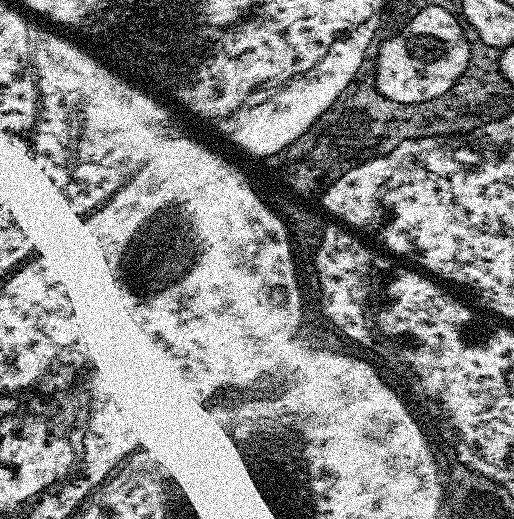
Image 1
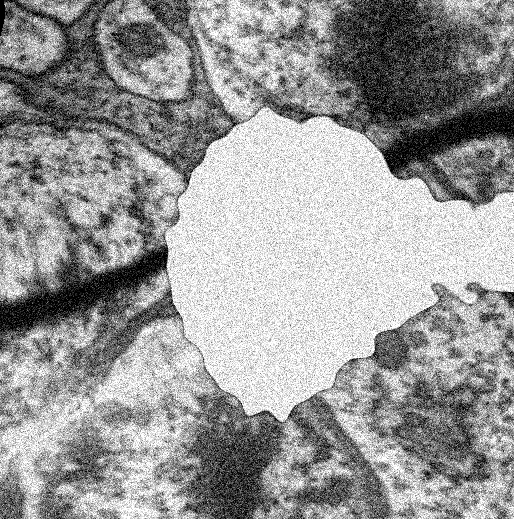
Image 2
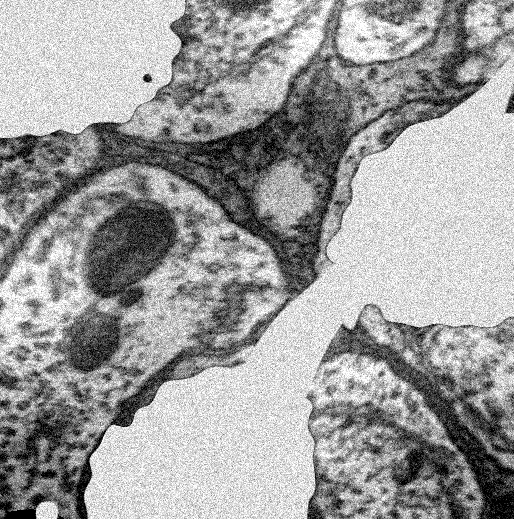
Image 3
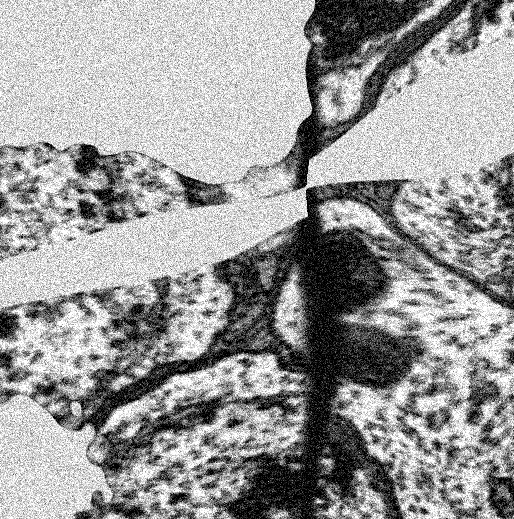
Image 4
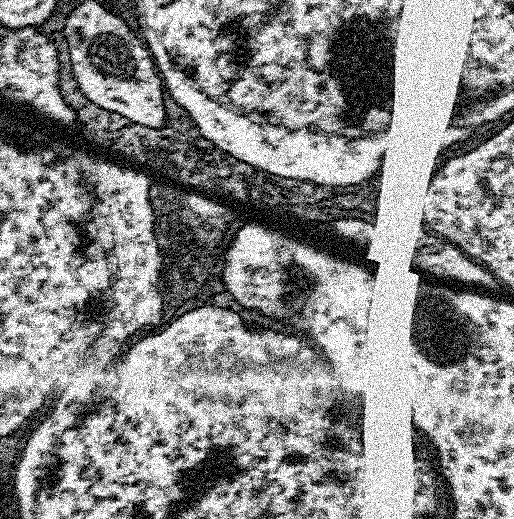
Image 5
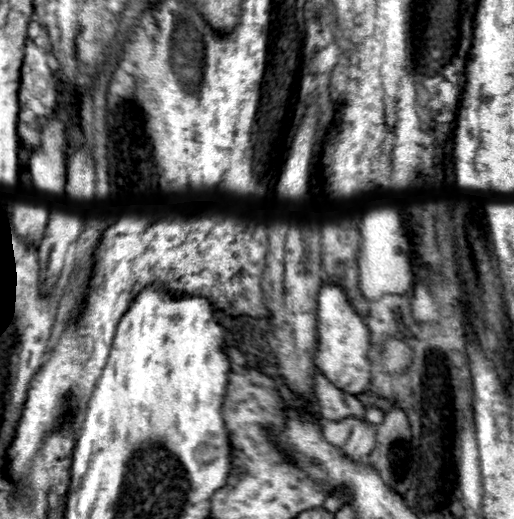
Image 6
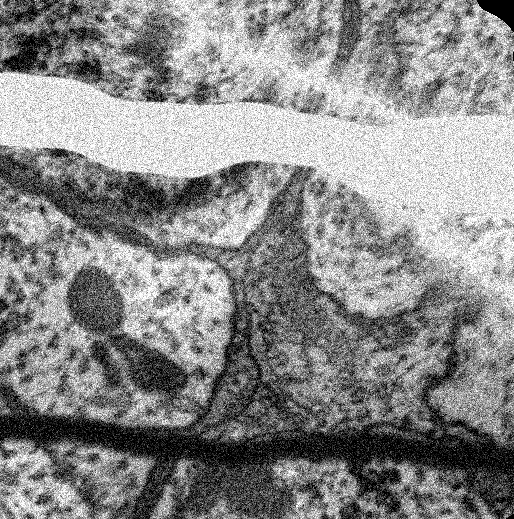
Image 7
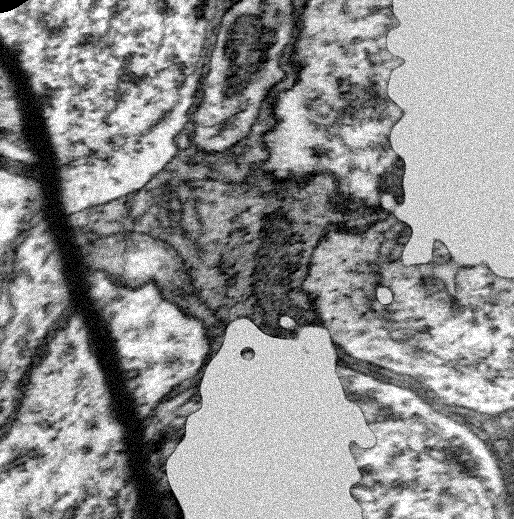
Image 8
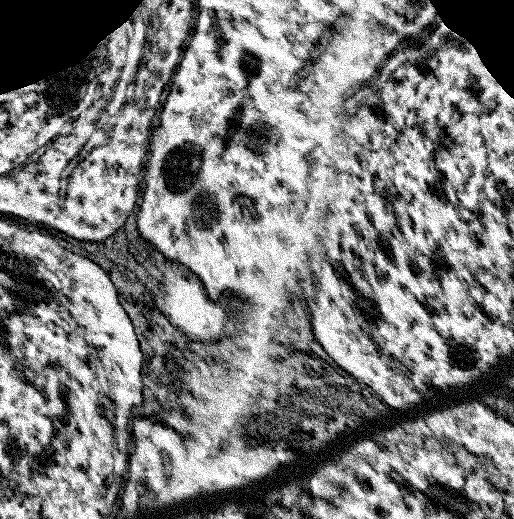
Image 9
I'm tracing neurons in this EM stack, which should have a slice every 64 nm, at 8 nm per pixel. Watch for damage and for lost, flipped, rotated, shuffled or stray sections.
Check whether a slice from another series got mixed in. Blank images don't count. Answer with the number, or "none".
6

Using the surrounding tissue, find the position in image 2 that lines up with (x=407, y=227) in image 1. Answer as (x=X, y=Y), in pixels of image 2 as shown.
(x=112, y=198)

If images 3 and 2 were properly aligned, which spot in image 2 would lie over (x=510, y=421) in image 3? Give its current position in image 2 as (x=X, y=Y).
(x=13, y=391)

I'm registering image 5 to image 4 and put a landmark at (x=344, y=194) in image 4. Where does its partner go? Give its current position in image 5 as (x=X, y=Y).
(x=326, y=213)

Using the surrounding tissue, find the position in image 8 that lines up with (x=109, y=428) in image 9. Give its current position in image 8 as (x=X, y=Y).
(x=157, y=115)

